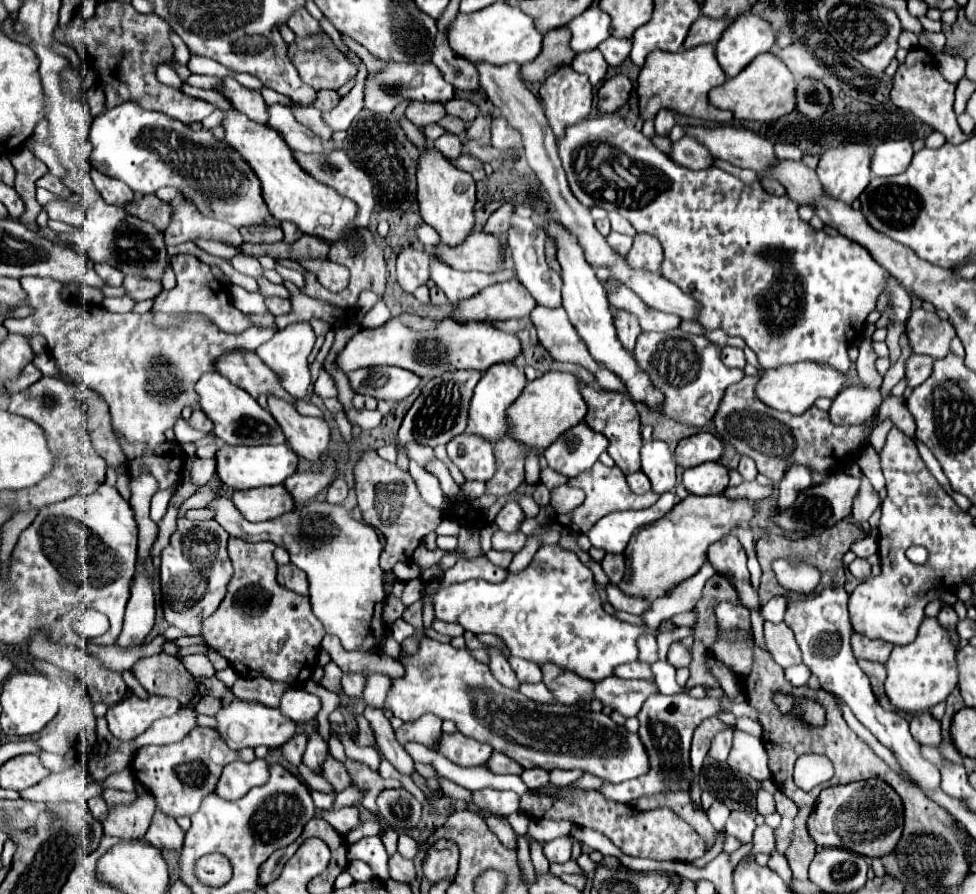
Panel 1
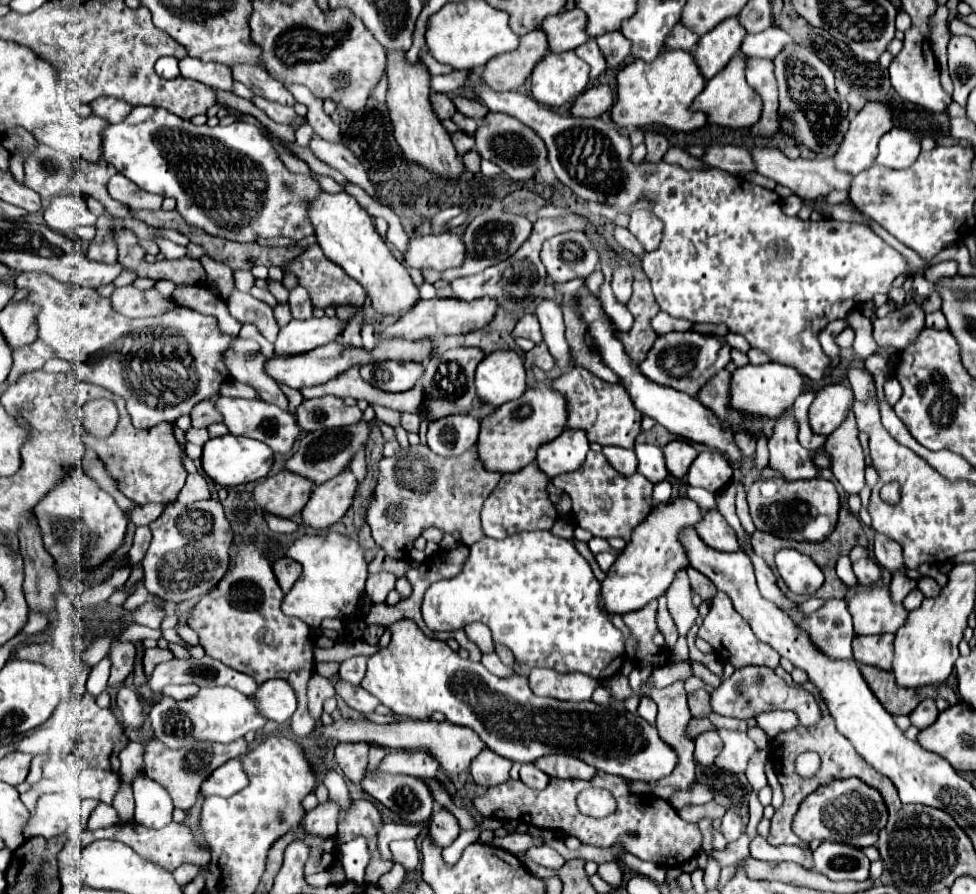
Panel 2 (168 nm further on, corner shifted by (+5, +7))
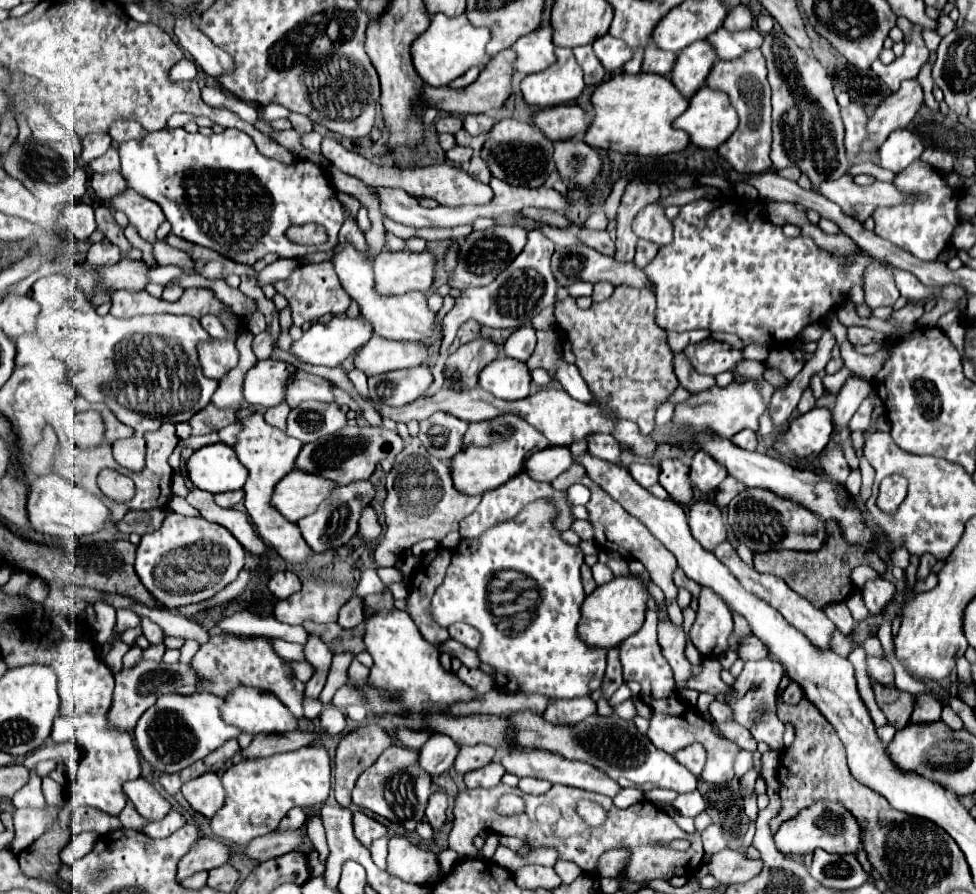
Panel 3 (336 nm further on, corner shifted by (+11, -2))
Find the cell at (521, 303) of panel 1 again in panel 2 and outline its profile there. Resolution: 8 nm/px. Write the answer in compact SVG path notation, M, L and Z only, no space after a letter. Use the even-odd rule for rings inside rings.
M482 297L478 301L458 301L458 299L422 299L414 309L404 313L394 325L382 331L386 337L406 337L406 339L420 339L420 337L446 337L458 333L470 333L476 329L486 327L498 311L498 303L490 297Z

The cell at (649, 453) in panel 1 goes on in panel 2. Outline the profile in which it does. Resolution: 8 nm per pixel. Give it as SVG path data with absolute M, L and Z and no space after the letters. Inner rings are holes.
M638 443L636 457L638 457L638 473L642 473L648 481L660 483L660 481L668 479L666 459L664 459L664 453L658 445Z

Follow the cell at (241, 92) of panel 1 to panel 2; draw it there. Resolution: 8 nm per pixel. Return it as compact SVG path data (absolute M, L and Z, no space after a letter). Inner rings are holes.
M254 95L250 101L252 101L258 109L262 109L262 111L264 111L272 121L276 121L276 123L290 125L290 123L302 123L302 121L304 121L302 117L298 117L298 115L294 113L294 109L290 109L290 107L286 107L286 105L280 105L280 103L274 103L274 101L266 101L266 99L258 97L258 95Z

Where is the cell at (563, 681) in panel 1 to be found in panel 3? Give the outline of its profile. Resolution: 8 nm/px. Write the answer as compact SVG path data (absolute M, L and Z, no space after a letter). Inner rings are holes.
M584 696L572 700L552 700L542 718L554 726L574 726L592 714L596 714L596 702L590 696Z

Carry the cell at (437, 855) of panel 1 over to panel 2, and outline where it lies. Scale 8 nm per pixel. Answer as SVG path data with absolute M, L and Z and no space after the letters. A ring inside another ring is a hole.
M436 809L432 813L432 819L430 819L430 827L428 827L428 839L444 849L448 845L454 843L454 839L458 837L460 833L460 827L458 827L458 821L452 813L448 813L446 809Z

